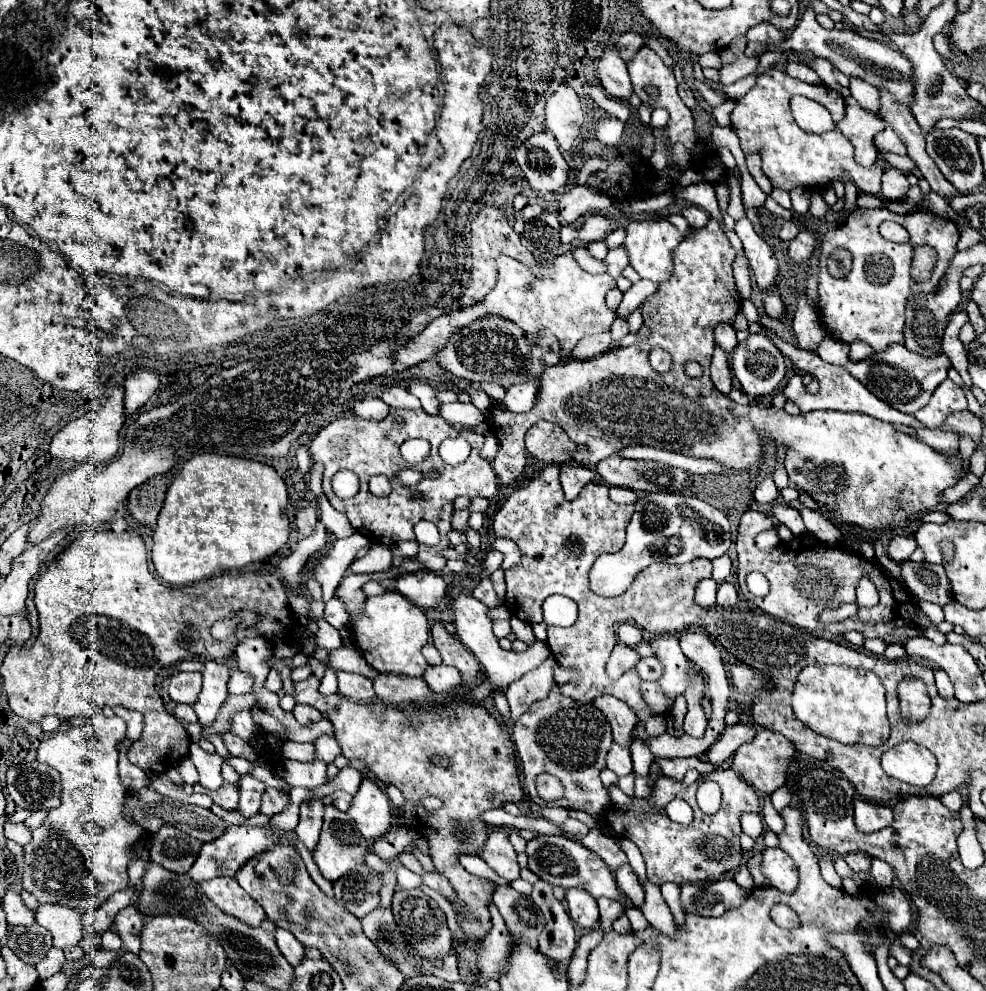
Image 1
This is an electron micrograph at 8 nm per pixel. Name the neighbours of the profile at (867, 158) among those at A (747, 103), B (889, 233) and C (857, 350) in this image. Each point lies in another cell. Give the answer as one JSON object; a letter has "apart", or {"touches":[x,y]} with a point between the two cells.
{"A":{"touches":[854,150]},"B":"apart","C":"apart"}

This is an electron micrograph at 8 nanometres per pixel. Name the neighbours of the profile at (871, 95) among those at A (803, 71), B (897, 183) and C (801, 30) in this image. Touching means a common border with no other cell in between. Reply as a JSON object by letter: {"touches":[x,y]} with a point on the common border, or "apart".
{"A":"apart","B":"apart","C":{"touches":[866,80]}}

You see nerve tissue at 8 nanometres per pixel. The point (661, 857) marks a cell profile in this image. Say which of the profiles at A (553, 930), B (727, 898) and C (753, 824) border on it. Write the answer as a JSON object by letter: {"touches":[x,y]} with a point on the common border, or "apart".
{"A":"apart","B":{"touches":[703,882]},"C":{"touches":[742,813]}}

